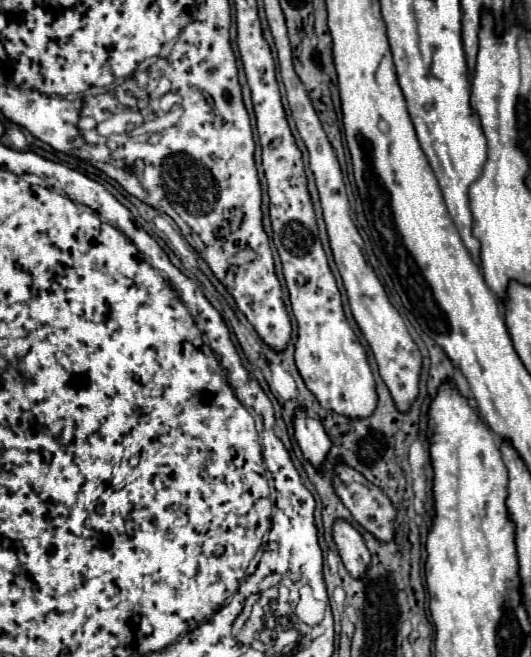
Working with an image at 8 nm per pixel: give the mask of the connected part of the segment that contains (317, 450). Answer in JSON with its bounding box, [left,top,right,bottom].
[294,407,330,467]

